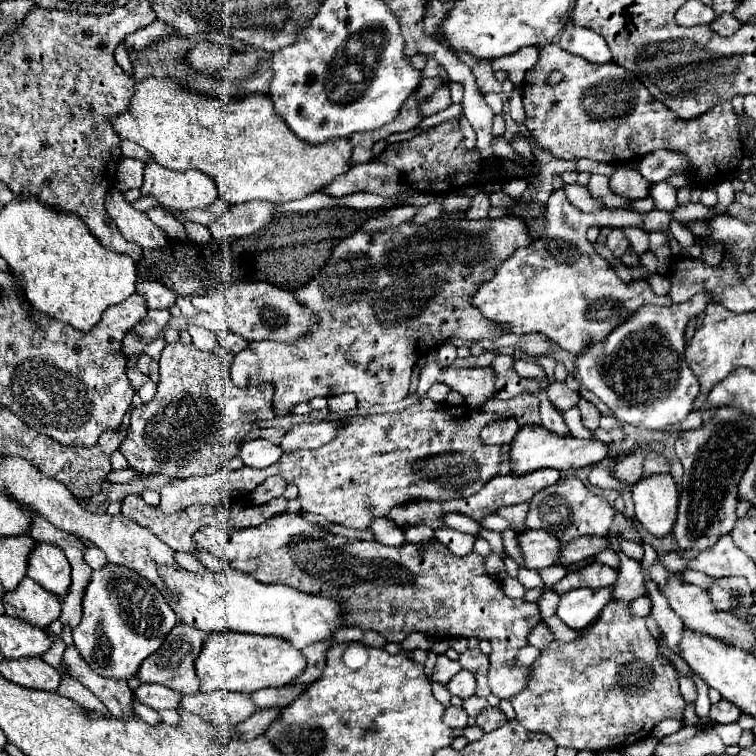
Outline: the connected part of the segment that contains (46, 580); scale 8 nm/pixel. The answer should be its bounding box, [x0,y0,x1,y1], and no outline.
[27,542,71,598]

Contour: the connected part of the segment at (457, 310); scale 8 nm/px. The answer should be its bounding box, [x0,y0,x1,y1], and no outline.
[231,216,531,418]

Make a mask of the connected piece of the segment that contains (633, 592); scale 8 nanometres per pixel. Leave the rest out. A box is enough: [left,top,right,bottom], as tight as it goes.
[609,544,647,604]

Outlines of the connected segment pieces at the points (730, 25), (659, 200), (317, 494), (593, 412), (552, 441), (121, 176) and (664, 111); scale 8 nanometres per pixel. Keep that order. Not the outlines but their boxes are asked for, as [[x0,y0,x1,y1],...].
[[711,14,739,36],[651,182,679,212],[229,400,501,530],[577,398,601,432],[509,426,609,476],[117,158,145,192],[521,44,743,184]]

